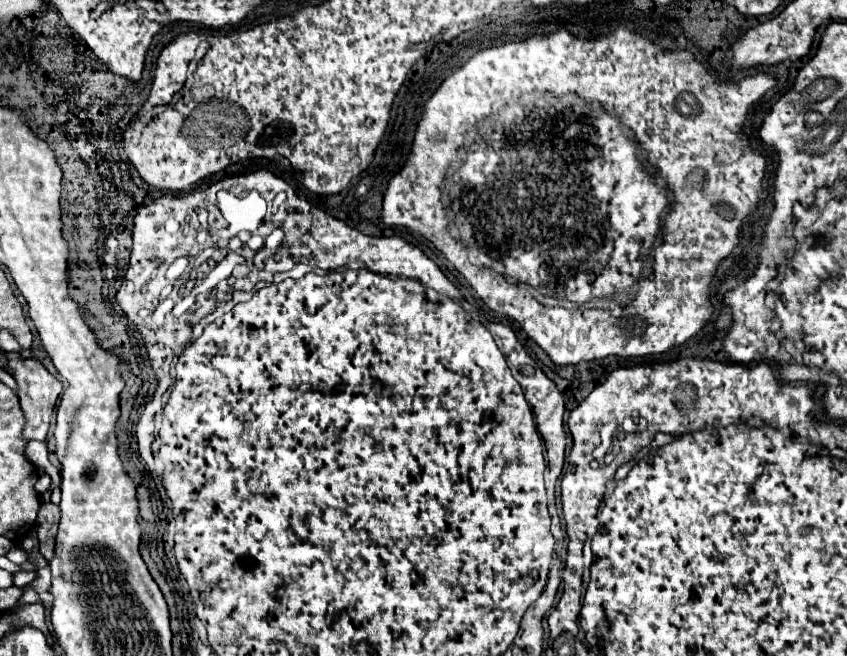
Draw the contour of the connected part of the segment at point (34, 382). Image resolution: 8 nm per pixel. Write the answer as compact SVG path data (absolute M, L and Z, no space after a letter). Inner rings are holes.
M9 352L5 356L7 356L7 364L3 368L15 378L15 382L19 386L19 402L21 402L21 410L23 410L23 416L25 416L25 428L23 428L25 442L31 442L31 440L45 442L49 422L51 422L51 414L53 414L53 408L57 406L63 384L55 376L51 376L43 368L43 364L35 358L23 358L23 356L13 354L13 352Z

